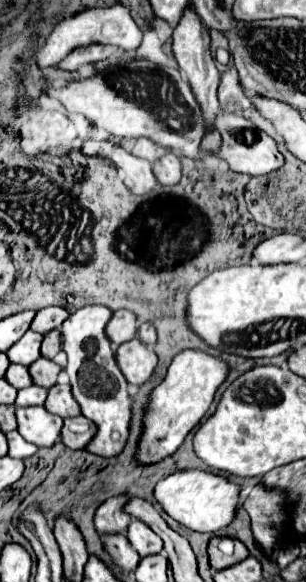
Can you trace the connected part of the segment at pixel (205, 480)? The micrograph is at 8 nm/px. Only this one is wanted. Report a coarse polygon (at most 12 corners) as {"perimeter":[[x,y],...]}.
{"perimeter":[[184,469],[154,485],[154,499],[192,531],[234,519],[240,487]]}

